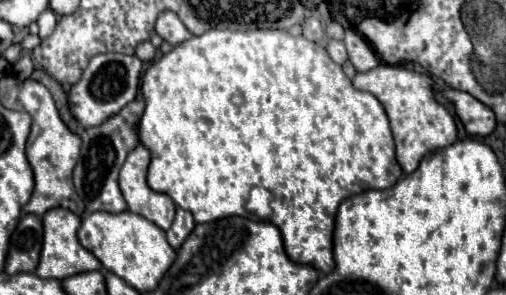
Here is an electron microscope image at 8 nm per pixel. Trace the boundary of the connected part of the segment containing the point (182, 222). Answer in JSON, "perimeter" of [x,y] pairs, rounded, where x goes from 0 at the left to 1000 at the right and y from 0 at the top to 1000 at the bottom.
{"perimeter":[[[350,705],[350,732],[338,759],[338,773],[330,780],[330,814],[334,827],[354,847],[358,827],[366,820],[366,807],[377,793],[377,780],[385,773],[385,753],[381,753],[381,732],[374,712],[362,712],[362,705]]]}

